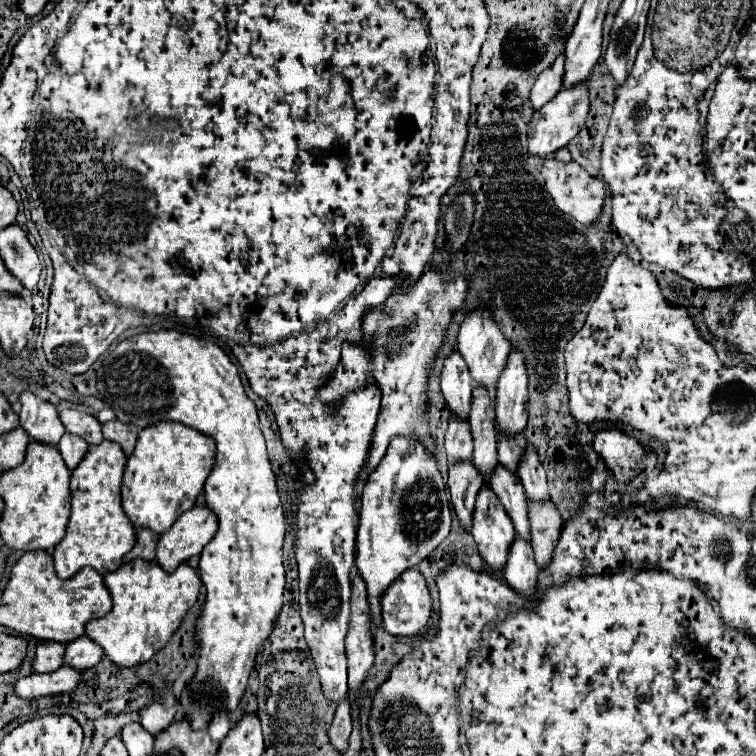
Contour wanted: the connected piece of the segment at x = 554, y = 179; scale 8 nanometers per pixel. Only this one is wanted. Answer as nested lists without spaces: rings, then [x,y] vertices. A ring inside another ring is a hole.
[[[553,158],[545,160],[541,172],[543,172],[543,178],[545,178],[545,186],[547,186],[553,202],[555,202],[555,206],[559,210],[563,210],[565,214],[571,214],[575,220],[579,220],[585,226],[599,220],[603,204],[605,204],[605,198],[607,198],[605,182],[601,178],[587,174],[587,170],[583,170],[577,162],[563,164],[563,162],[557,162]]]

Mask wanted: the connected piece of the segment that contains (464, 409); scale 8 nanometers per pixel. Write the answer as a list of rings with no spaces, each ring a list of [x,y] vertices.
[[[455,350],[443,366],[441,374],[441,392],[455,416],[469,418],[471,412],[471,398],[473,398],[473,380],[469,376],[467,364],[461,358],[461,354]]]

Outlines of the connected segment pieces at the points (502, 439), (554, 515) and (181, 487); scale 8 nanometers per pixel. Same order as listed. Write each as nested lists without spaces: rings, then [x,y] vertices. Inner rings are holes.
[[[517,434],[513,438],[507,436],[499,436],[499,462],[509,470],[509,472],[517,472],[517,464],[521,460],[521,456],[525,454],[525,436]]]
[[[529,502],[529,520],[531,520],[531,546],[535,552],[535,560],[539,570],[545,570],[549,566],[549,560],[553,558],[557,540],[561,536],[563,520],[553,502],[545,504]]]
[[[157,422],[139,432],[137,446],[127,460],[123,478],[123,510],[135,528],[149,528],[163,534],[181,516],[193,508],[215,462],[215,440],[195,428],[177,422]]]

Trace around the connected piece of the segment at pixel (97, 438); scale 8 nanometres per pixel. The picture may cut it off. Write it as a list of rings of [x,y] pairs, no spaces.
[[[63,410],[59,414],[59,418],[61,418],[61,422],[69,434],[81,436],[87,444],[103,442],[101,424],[95,416],[85,414],[85,412],[77,412],[77,410]]]

